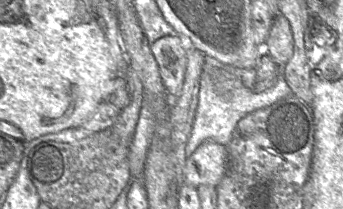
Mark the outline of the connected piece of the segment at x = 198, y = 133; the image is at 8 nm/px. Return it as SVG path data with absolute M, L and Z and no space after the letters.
M205 56L205 62L225 72L229 72L230 75L235 77L235 81L233 89L230 92L230 97L223 97L216 90L211 76L207 72L202 72L199 85L198 104L191 134L186 145L186 158L191 156L196 148L207 140L213 140L226 146L232 139L233 132L242 118L253 111L268 107L278 100L292 94L292 90L283 74L279 75L271 88L264 90L262 93L254 93L251 89L244 86L240 79L236 79L236 77L239 78L239 70L241 69L223 64L210 56Z

